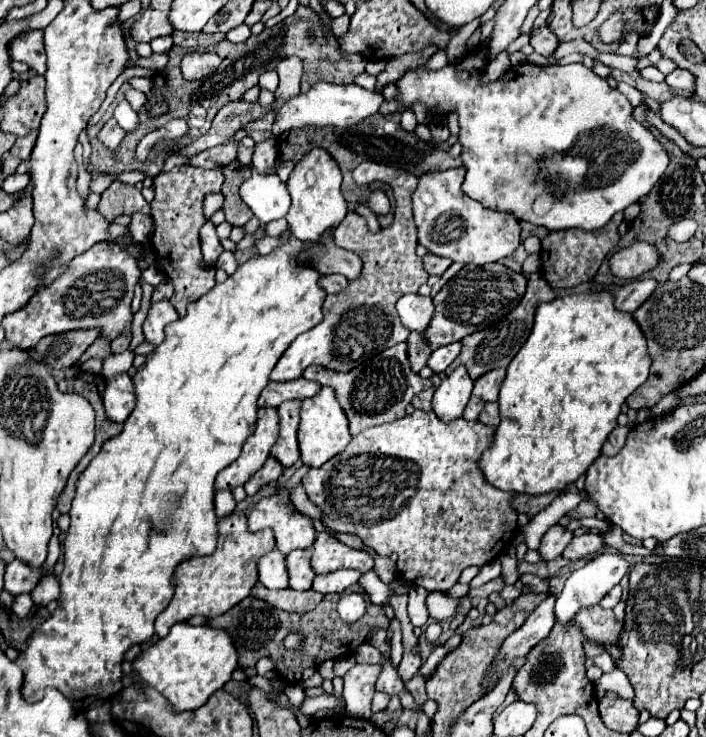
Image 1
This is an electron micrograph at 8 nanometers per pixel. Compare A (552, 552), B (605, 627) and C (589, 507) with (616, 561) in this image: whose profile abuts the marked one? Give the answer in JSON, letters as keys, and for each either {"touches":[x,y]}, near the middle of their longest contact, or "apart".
{"A":"apart","B":{"touches":[583,607]},"C":"apart"}

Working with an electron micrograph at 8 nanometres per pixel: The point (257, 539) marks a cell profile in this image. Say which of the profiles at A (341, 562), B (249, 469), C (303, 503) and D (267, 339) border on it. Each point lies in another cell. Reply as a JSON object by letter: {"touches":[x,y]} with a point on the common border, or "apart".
{"A":"apart","B":"apart","C":"apart","D":{"touches":[179,564]}}

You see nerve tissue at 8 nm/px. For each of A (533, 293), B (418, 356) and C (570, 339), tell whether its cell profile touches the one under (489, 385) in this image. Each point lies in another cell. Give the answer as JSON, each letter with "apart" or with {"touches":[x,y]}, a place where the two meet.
{"A":{"touches":[489,371]},"B":"apart","C":{"touches":[501,385]}}

